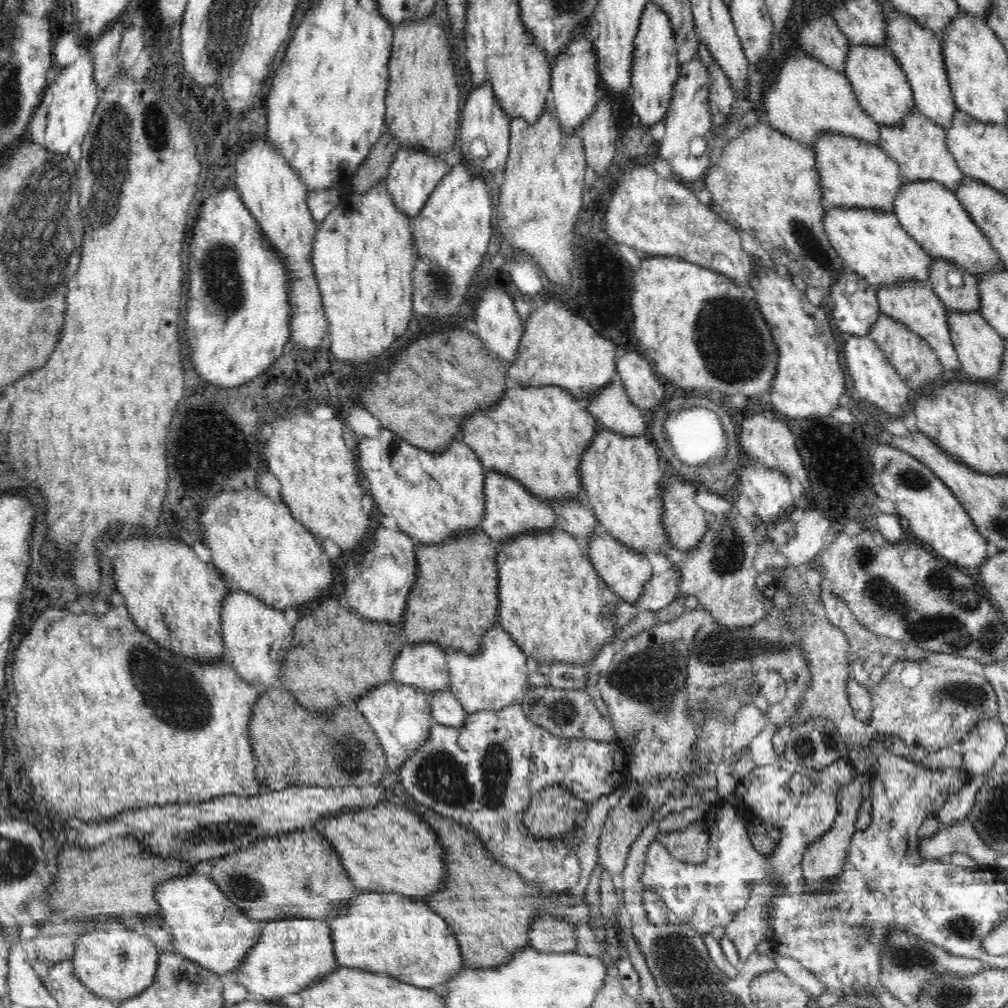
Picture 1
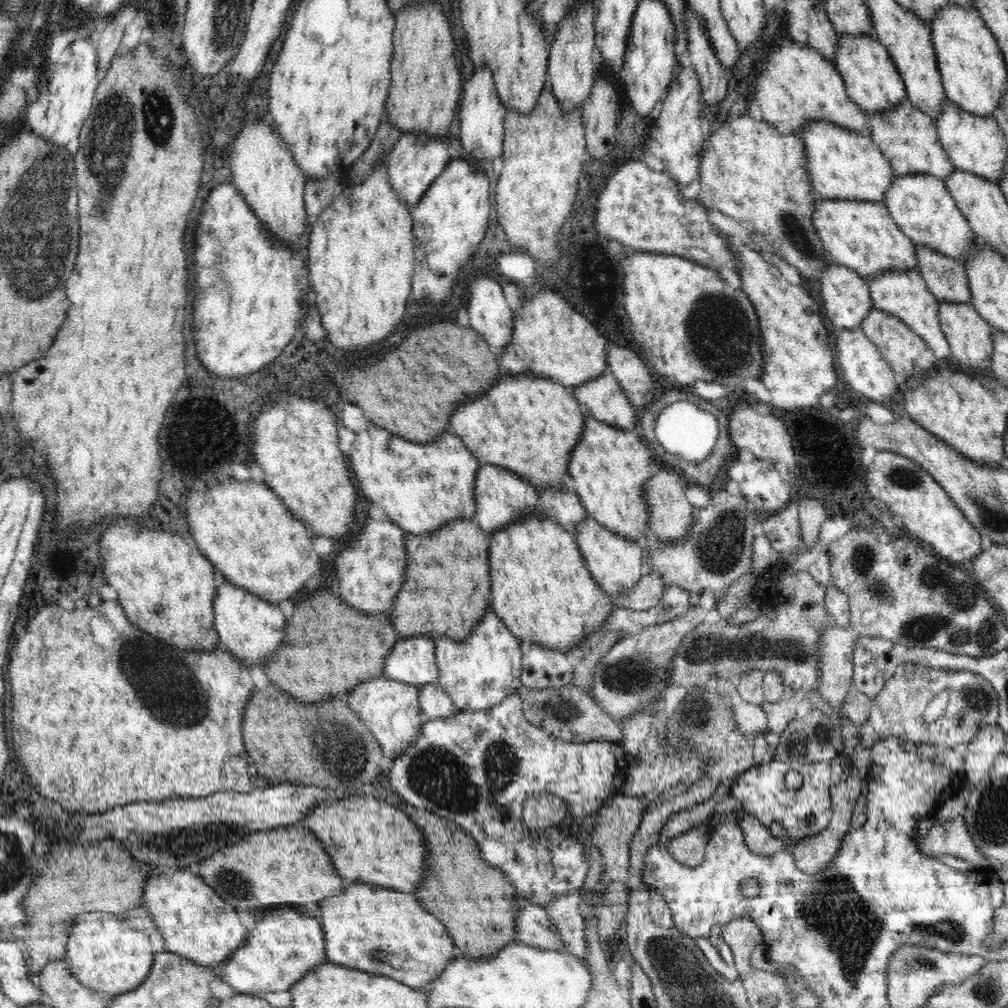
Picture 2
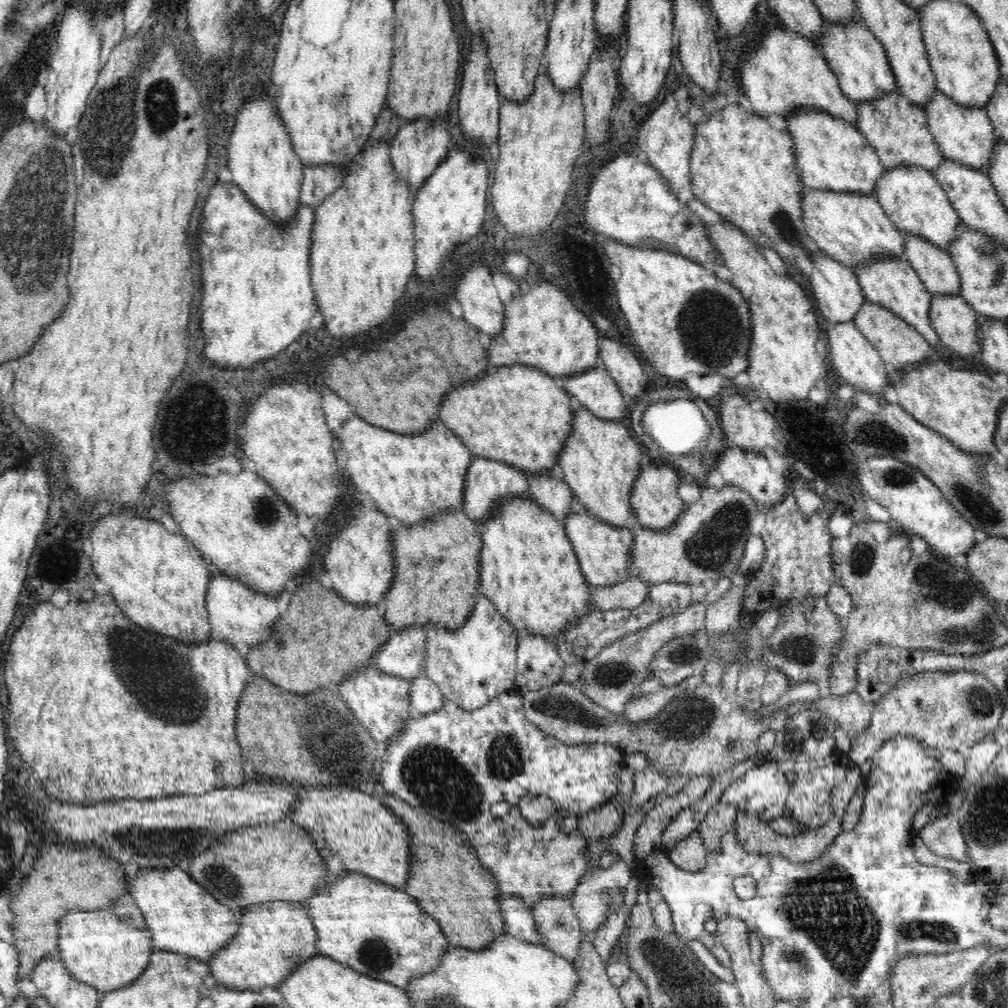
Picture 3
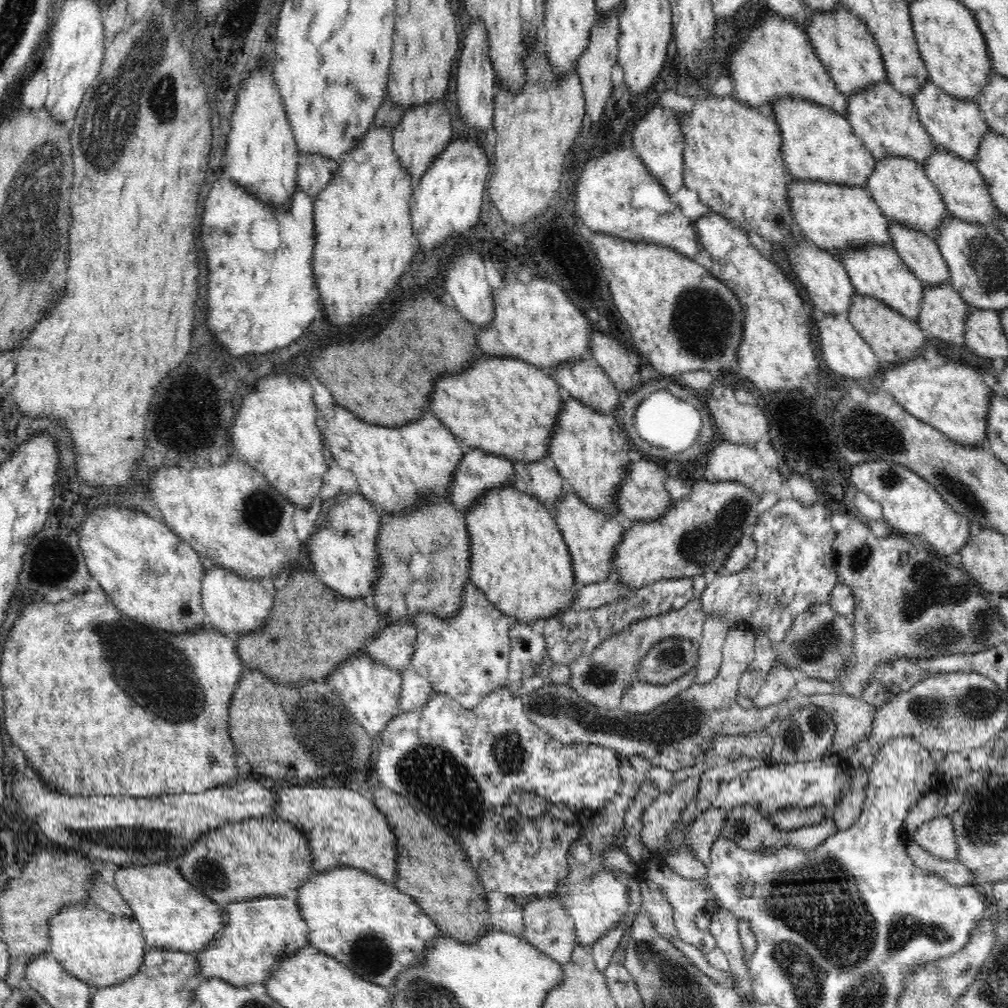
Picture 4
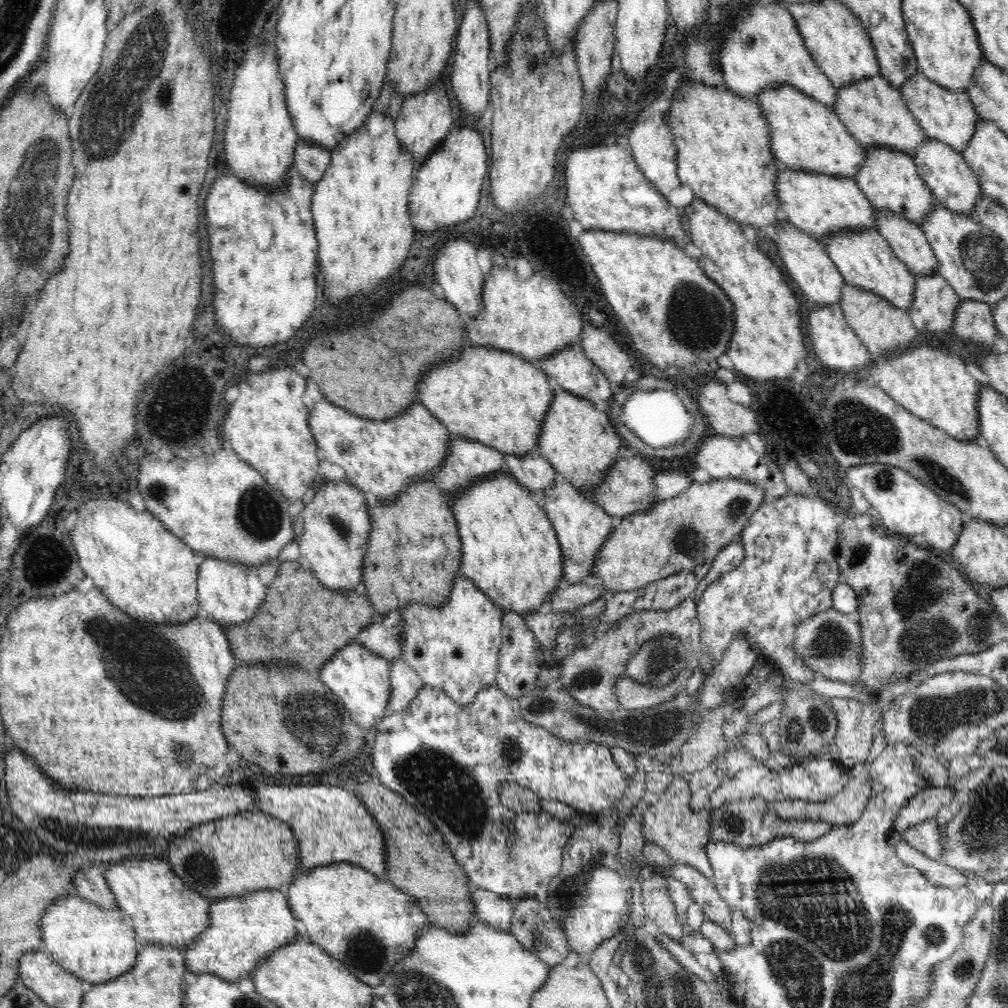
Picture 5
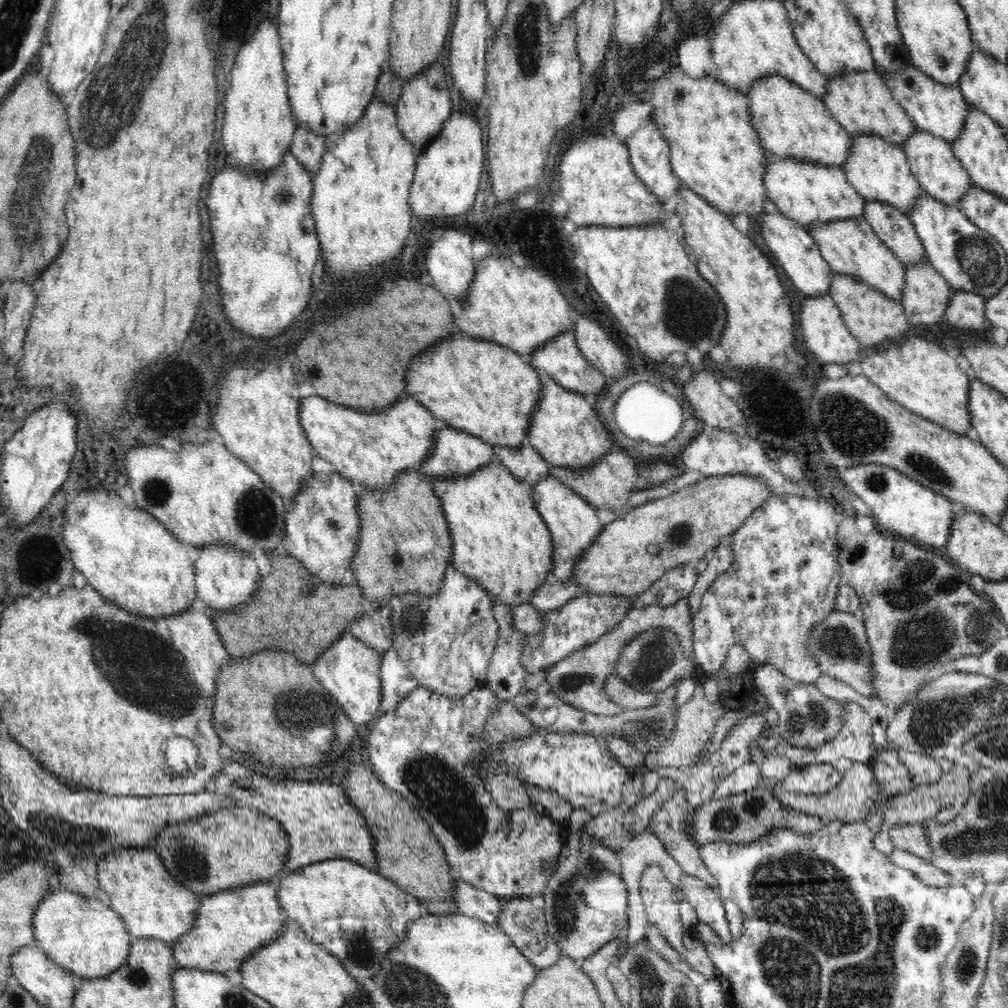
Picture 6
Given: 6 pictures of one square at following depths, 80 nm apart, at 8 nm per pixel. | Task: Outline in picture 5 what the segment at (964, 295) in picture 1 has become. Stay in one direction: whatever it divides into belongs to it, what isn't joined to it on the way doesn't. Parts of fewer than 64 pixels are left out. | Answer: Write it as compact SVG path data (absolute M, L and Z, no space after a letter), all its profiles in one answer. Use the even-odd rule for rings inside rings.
M875 207L877 232L888 241L892 251L914 275L939 273L940 263L922 228L888 209Z

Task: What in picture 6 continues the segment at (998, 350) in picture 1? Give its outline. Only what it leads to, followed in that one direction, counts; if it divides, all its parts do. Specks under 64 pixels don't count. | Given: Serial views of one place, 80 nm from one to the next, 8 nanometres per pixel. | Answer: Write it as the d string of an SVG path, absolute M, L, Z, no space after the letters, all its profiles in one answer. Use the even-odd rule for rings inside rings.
M929 261L906 268L906 289L902 290L901 305L907 322L910 325L918 324L920 326L944 321L946 307L952 300L952 288L949 286L949 282L933 268Z

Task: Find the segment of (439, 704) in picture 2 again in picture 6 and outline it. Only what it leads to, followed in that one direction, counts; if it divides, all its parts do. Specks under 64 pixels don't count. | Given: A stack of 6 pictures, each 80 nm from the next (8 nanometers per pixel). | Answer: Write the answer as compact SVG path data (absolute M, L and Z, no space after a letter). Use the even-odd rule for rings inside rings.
M392 647L381 655L379 673L382 714L396 710L396 706L402 702L402 699L420 685L407 669L404 661L397 655L396 649Z

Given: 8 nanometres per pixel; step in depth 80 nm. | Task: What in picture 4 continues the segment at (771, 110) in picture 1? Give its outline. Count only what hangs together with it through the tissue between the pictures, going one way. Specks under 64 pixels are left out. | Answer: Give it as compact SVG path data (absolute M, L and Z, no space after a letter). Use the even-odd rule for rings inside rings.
M776 11L764 13L760 24L744 32L728 62L728 74L734 85L734 97L751 107L770 105L785 96L802 97L842 116L848 116L848 99L842 94L816 56L805 30Z

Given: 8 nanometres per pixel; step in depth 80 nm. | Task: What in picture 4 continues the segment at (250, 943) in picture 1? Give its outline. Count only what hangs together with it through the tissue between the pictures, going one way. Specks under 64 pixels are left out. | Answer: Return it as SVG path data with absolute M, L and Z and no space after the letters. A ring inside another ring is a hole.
M172 863L135 865L116 870L115 887L132 909L148 948L162 948L196 954L225 926L223 909L201 890L194 888Z

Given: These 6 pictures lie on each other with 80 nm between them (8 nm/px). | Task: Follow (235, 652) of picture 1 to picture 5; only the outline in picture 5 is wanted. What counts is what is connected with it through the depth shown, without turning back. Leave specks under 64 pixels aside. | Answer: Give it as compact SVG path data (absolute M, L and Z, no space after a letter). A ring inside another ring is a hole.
M206 557L199 566L197 599L200 610L221 626L237 625L254 618L266 593L266 586L258 577L258 567L214 557Z

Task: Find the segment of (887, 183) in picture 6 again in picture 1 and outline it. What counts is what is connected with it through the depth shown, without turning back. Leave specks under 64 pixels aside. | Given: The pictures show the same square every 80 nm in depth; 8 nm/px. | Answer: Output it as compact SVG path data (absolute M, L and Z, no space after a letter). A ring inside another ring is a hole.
M904 182L895 194L893 205L893 213L904 231L932 258L948 260L976 277L1005 267L1000 261L998 251L980 228L976 227L968 211L956 198L955 191L951 191L939 182Z

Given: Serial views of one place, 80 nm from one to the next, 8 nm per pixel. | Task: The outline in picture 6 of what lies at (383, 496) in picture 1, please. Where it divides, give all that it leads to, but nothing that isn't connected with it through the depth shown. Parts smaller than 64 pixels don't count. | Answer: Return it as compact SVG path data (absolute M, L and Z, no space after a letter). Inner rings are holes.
M409 394L395 400L381 411L358 411L321 396L301 397L299 421L313 448L313 454L334 464L337 472L357 487L389 489L397 476L408 469L416 470L433 449L435 432L440 421L420 401Z

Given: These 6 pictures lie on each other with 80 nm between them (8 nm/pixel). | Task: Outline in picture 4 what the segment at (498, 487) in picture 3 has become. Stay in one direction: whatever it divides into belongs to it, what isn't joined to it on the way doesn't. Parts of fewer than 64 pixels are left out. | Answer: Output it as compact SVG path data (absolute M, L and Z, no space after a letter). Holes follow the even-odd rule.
M468 449L457 462L447 498L456 510L464 513L490 487L514 485L514 480L516 475L512 461L482 449Z

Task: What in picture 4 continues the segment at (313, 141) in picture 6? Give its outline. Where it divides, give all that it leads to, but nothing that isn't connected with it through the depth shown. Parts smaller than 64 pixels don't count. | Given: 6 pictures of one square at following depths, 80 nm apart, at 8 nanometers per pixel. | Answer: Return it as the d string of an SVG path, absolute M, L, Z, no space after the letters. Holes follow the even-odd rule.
M299 153L297 184L312 197L312 201L336 174L338 174L338 163L334 159Z

